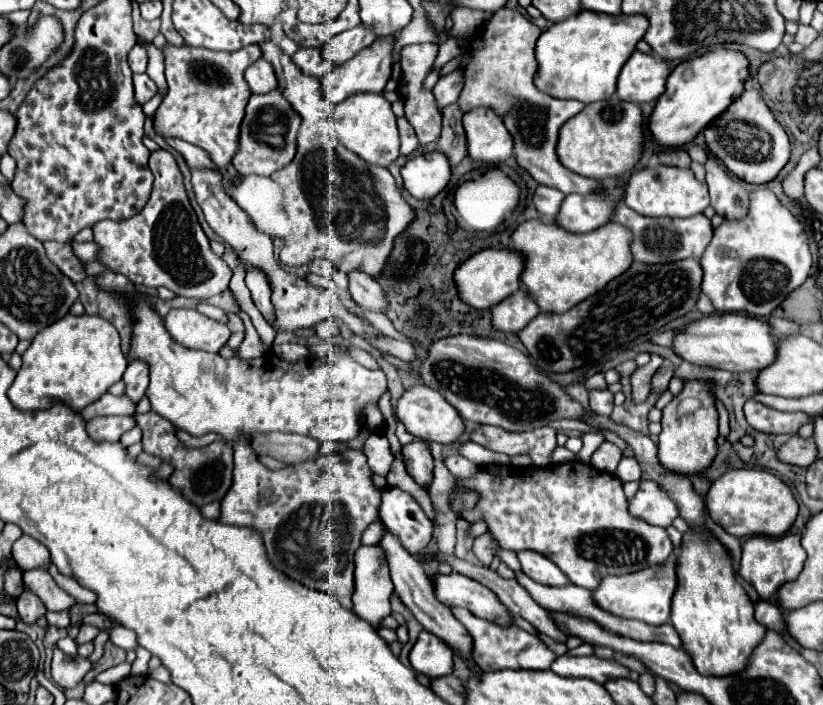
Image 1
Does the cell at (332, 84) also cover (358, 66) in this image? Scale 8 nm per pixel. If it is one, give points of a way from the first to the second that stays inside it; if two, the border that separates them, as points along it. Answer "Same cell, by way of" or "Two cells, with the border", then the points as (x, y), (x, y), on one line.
Same cell, by way of (342, 73)

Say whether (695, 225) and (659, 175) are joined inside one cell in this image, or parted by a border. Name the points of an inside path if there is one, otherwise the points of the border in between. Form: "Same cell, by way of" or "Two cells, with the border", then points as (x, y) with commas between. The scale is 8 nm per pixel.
Two cells, with the border (622, 198), (628, 208), (642, 216), (652, 218), (689, 218), (690, 216), (703, 213)

